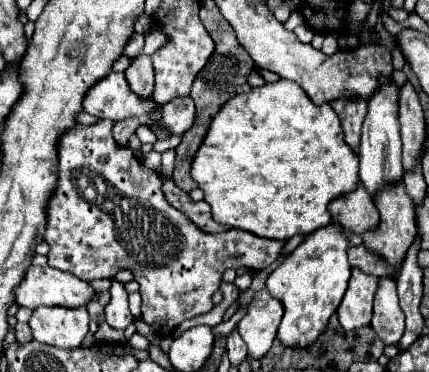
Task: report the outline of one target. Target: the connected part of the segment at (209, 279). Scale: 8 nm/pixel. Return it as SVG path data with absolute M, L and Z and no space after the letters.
M97 121L93 127L77 125L69 129L59 141L59 185L49 201L45 241L51 251L47 255L49 265L61 271L69 271L83 281L115 277L115 273L129 269L135 281L141 285L141 317L159 335L171 335L179 323L211 311L211 295L219 289L225 269L249 267L261 271L283 255L285 241L269 241L265 237L253 237L239 229L225 233L203 233L183 213L173 209L165 201L161 189L163 179L157 171L145 167L129 147L119 147L111 135L113 121Z

